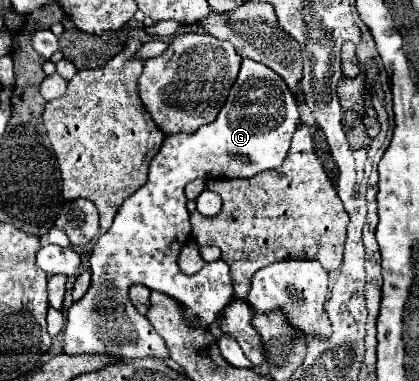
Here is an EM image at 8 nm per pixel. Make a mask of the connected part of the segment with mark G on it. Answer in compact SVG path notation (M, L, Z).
M242 59L242 67L240 67L240 73L238 73L238 79L236 79L236 83L232 85L230 95L228 95L226 103L222 105L218 117L216 117L212 123L200 127L196 133L176 133L176 135L168 135L168 137L164 139L160 151L158 151L158 153L152 157L152 161L150 161L150 167L148 167L148 181L146 181L146 183L144 183L134 195L130 195L130 197L120 205L120 209L118 209L118 213L116 213L116 217L114 217L112 227L110 227L106 233L102 233L100 239L96 241L94 251L92 251L92 257L90 257L92 285L90 285L88 293L86 293L78 303L74 303L74 305L68 309L68 315L66 315L66 325L64 325L64 353L68 353L68 355L80 355L80 353L108 353L108 355L122 357L124 361L137 358L143 359L146 357L154 357L158 359L169 358L170 353L168 349L166 349L166 345L164 345L164 339L152 329L150 321L148 321L145 316L138 313L138 311L134 311L134 307L132 307L132 303L130 303L130 299L128 299L128 289L130 289L132 285L136 285L136 283L140 283L140 285L148 285L148 287L154 289L154 291L160 291L160 293L164 293L164 295L174 297L178 303L182 303L182 305L188 309L188 311L184 311L186 315L192 315L192 319L200 319L200 325L202 325L202 327L208 327L208 325L210 325L210 323L212 323L212 321L214 321L214 319L216 319L216 317L218 317L218 315L230 305L230 303L232 303L232 299L234 299L234 289L232 289L229 273L230 267L228 267L228 264L222 259L206 263L197 275L184 275L184 273L180 271L180 267L178 267L178 253L180 253L182 245L190 239L190 233L192 233L192 229L190 229L190 213L188 213L188 209L186 209L184 185L186 185L188 181L192 181L192 179L250 179L250 177L254 177L254 175L260 173L260 171L266 171L266 169L278 169L278 167L282 165L286 153L288 153L290 139L292 139L292 135L294 135L296 129L298 129L298 103L296 103L296 97L292 95L292 91L288 89L288 85L284 83L284 79L282 79L280 75L276 75L272 69L268 69L266 65L260 65L258 61Z

